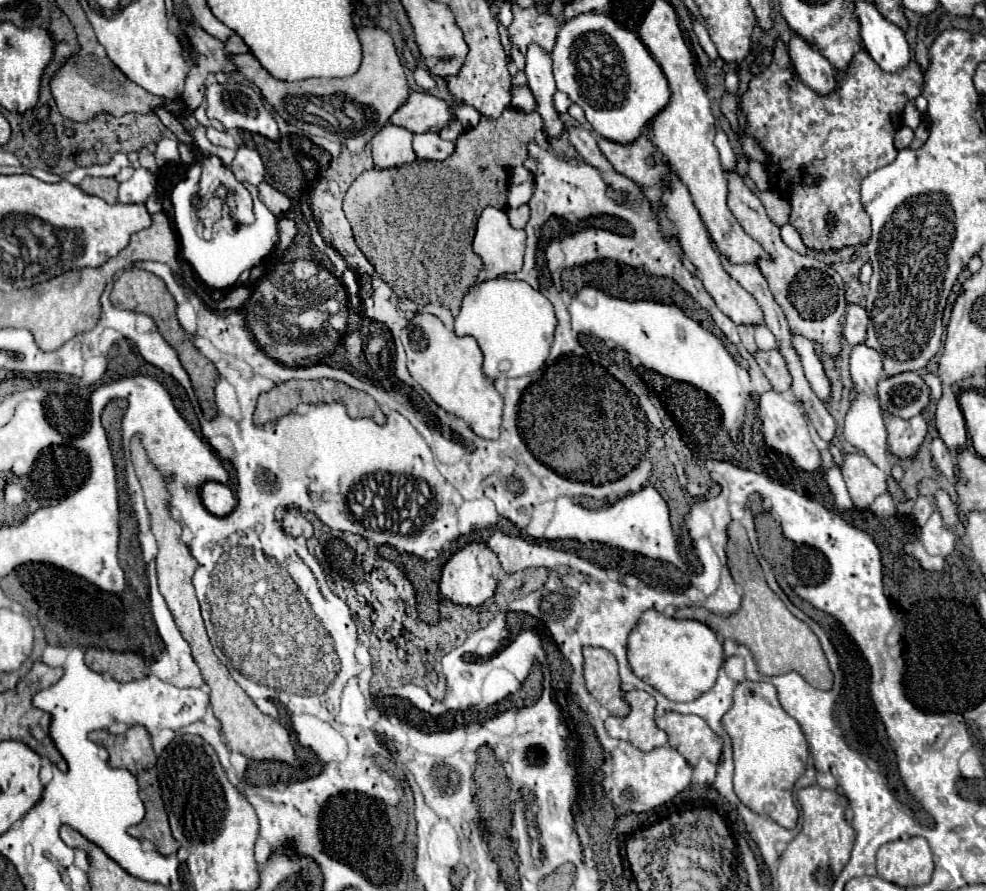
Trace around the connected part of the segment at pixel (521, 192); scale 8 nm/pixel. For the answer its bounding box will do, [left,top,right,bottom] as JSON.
[508,183,532,207]

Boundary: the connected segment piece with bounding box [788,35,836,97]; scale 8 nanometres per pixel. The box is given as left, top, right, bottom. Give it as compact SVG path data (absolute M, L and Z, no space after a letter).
M792 35L788 49L798 79L820 97L832 95L836 89L832 65L828 65L828 61L816 49L812 49L806 41L800 41L796 35Z

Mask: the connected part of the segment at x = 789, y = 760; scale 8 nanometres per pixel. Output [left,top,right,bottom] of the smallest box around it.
[722,681,808,829]

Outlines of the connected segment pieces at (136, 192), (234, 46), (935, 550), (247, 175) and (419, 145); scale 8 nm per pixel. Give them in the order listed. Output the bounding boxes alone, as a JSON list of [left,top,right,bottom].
[[118,167,156,203],[226,35,250,53],[920,513,956,557],[230,145,264,185],[412,133,454,161]]

